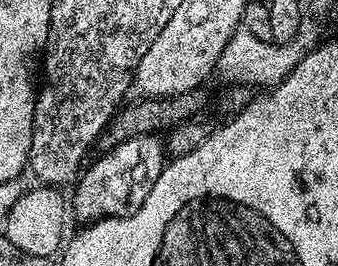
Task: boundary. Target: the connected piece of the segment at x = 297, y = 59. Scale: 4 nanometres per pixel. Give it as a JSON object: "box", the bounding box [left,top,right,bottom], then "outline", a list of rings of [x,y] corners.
{"box":[218,21,322,89],"outline":[[[308,21],[301,22],[298,33],[290,41],[285,43],[274,43],[271,41],[265,41],[254,37],[254,33],[249,31],[238,29],[230,37],[230,41],[226,45],[224,52],[220,54],[220,61],[218,64],[218,71],[221,71],[226,78],[229,79],[229,84],[232,85],[247,85],[253,89],[271,89],[276,86],[277,83],[284,82],[284,78],[294,70],[302,61],[302,57],[306,57],[316,46],[321,42],[322,36],[320,36],[320,27],[316,23],[308,23]]]}

